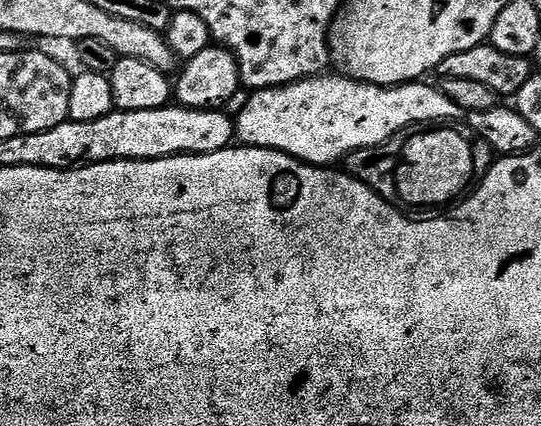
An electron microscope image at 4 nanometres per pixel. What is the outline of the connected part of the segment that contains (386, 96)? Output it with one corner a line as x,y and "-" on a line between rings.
323,72
316,78
302,78
298,82
290,82
287,86
277,86
276,88
268,88
267,90
256,90
249,95
250,99
242,106
242,111
236,114
234,118
234,137
243,146
255,146
256,148
268,148
269,150
279,150
288,156
292,156
301,162
307,162
310,166
333,167
335,164
341,163
347,154
353,150
363,150
369,146
381,146
383,142
388,141
396,132
401,130
409,131
414,128
417,122
426,122
422,124
446,124
449,118
463,117
464,111
457,106
452,100
448,100
448,96
442,94
441,89
437,85
425,86
425,81
405,82
403,86
377,86
376,84
368,84
360,82
357,78
347,78
337,72

